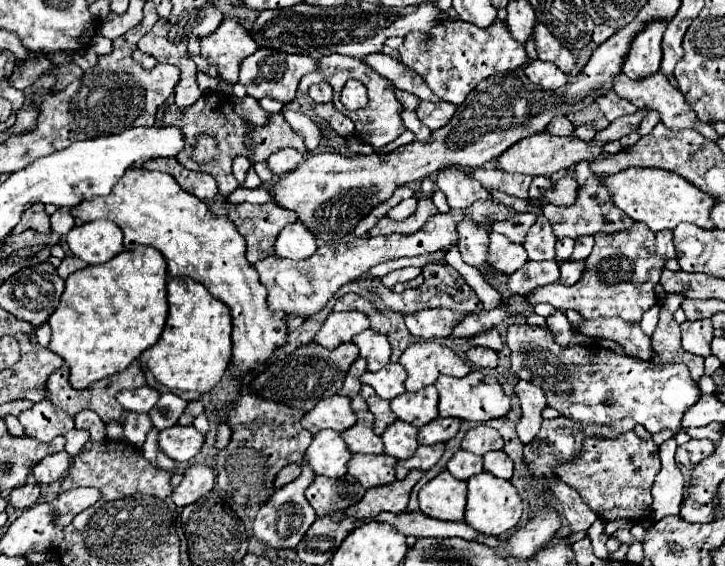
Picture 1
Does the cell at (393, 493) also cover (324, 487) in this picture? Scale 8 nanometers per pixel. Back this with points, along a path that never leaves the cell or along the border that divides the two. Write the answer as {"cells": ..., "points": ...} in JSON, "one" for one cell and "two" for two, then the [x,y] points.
{"cells":"two","points":[[343,512],[348,507],[352,507],[353,504],[359,502],[359,500],[361,500],[361,498],[365,495],[366,489]]}

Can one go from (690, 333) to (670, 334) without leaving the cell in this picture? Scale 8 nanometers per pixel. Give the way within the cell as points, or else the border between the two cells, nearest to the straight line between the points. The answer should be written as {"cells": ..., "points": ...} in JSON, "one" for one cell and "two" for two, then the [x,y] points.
{"cells":"two","points":[[680,325],[682,346],[684,350],[686,350],[687,352],[692,352],[694,355],[702,356],[704,359]]}

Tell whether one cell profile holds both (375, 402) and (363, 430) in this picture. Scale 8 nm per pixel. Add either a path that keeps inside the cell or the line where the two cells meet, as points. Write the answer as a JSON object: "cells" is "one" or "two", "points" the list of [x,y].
{"cells":"two","points":[[368,409],[373,413],[374,416],[374,433],[377,436],[381,437]]}

